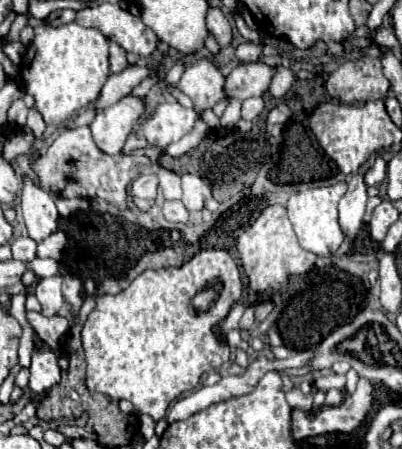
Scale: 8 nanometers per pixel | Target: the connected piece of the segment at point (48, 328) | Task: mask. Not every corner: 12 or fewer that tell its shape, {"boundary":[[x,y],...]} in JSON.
{"boundary":[[26,312],[34,332],[50,348],[58,348],[70,320]]}

